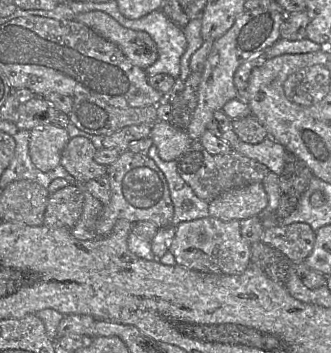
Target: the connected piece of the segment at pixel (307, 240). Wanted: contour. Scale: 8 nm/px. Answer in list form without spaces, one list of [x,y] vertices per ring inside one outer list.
[[[306,223],[266,228],[262,241],[281,252],[292,264],[304,262],[312,252],[315,233]]]

